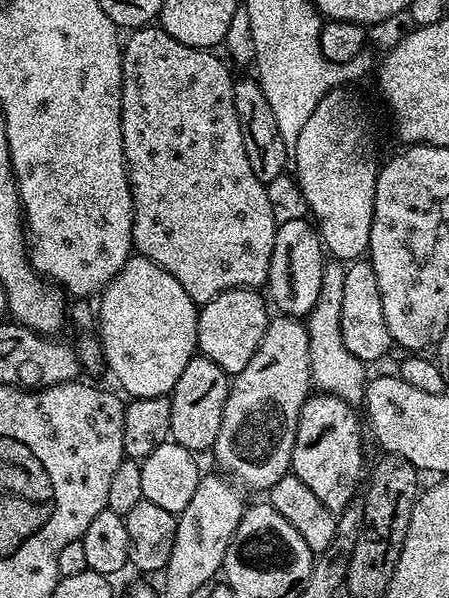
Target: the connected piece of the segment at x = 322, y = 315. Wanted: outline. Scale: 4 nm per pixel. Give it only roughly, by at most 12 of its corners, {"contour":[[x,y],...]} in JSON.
{"contour":[[346,264],[322,266],[305,321],[310,379],[351,406],[365,397],[367,365],[344,346]]}

